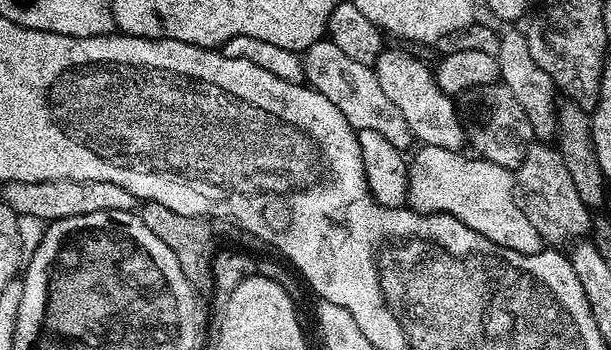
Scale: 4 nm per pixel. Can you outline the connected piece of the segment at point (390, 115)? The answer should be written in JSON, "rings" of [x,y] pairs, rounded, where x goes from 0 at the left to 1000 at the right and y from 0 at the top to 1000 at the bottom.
{"rings":[[[537,111],[517,117],[507,140],[498,143],[496,171],[499,231],[516,260],[522,260],[522,271],[535,271],[535,283],[555,306],[561,340],[568,340],[578,369],[614,374],[627,386],[633,409],[658,431],[668,429],[669,411],[678,411],[679,394],[673,363],[666,363],[666,340],[660,340],[660,329],[653,329],[653,306],[633,283],[627,249],[620,249],[615,206],[606,189],[581,180],[581,169],[561,157],[561,146],[555,146],[555,134],[548,134],[548,123]]]}

